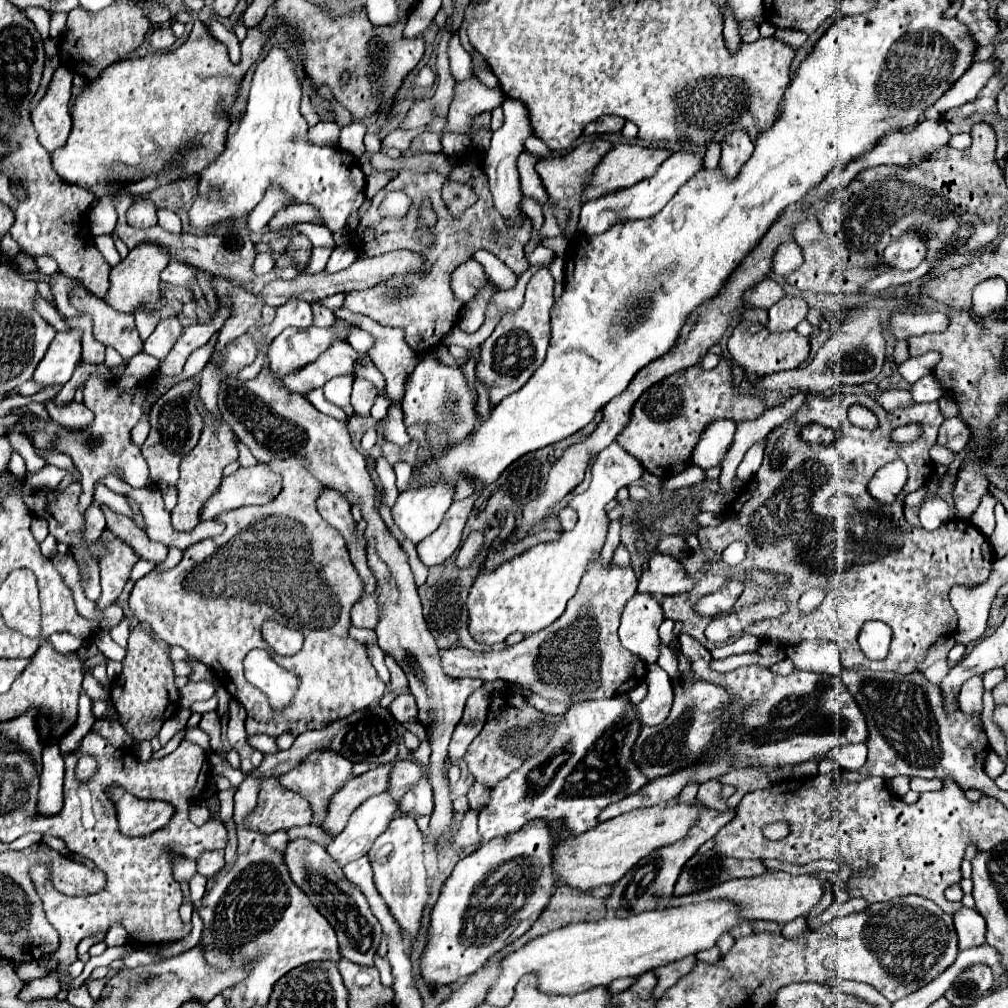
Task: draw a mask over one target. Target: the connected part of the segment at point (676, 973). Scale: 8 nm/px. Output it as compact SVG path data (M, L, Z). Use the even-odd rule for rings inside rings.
M687 957L687 961L681 961L681 963L673 963L673 965L667 965L667 967L661 967L655 971L657 975L657 987L653 991L653 997L659 999L669 987L673 987L683 975L691 973L693 967L697 965L697 957Z

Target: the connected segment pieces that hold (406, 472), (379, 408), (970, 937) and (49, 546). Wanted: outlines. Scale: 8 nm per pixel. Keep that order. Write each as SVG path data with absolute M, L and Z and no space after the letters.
M400 461L393 466L396 475L396 485L399 491L401 491L410 480L411 477L411 465L407 462Z
M381 391L379 397L377 397L377 401L375 401L375 405L373 405L373 409L371 409L371 417L375 421L381 421L387 415L387 409L389 409L387 403L389 403L389 399L385 399L385 393Z
M963 907L961 911L953 915L953 919L955 919L955 929L957 929L961 951L985 943L987 925L985 925L985 919L975 909Z
M49 534L47 538L40 544L40 550L42 555L49 559L57 555L57 541L53 539L53 535Z

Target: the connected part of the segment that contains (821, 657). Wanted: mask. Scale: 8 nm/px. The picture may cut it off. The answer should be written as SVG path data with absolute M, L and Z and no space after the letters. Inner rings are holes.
M829 639L803 641L785 651L787 651L787 657L795 663L795 669L809 669L809 671L829 673L829 675L841 673L839 649Z

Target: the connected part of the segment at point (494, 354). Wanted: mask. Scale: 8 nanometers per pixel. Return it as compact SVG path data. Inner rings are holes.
M541 268L529 281L525 303L517 311L505 311L495 325L495 331L481 345L477 361L477 379L489 389L491 405L499 405L507 395L519 391L529 377L541 367L549 345L549 309L553 305L553 283L549 269Z

